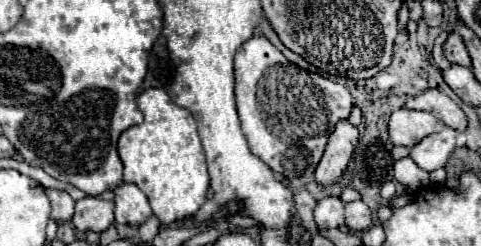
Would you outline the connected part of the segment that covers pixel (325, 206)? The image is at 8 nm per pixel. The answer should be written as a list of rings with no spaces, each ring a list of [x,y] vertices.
[[[325,197],[325,199],[317,201],[313,215],[315,215],[315,223],[319,227],[325,227],[325,229],[341,227],[345,221],[343,203],[339,197]]]

